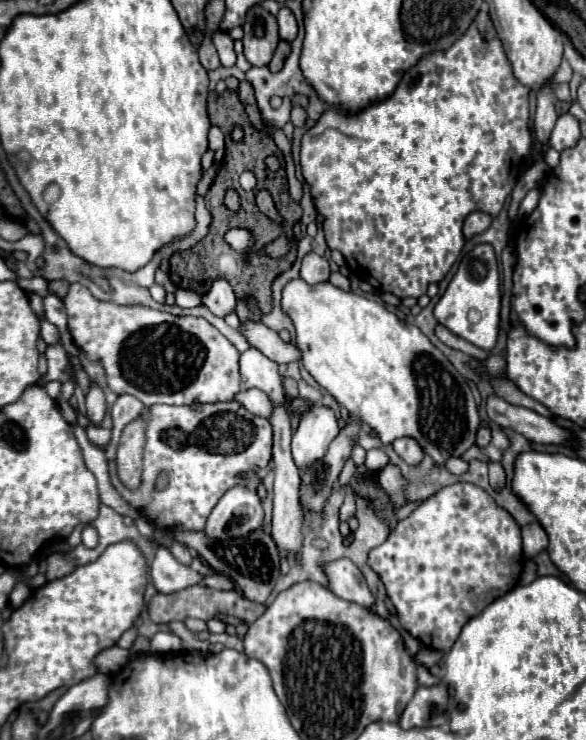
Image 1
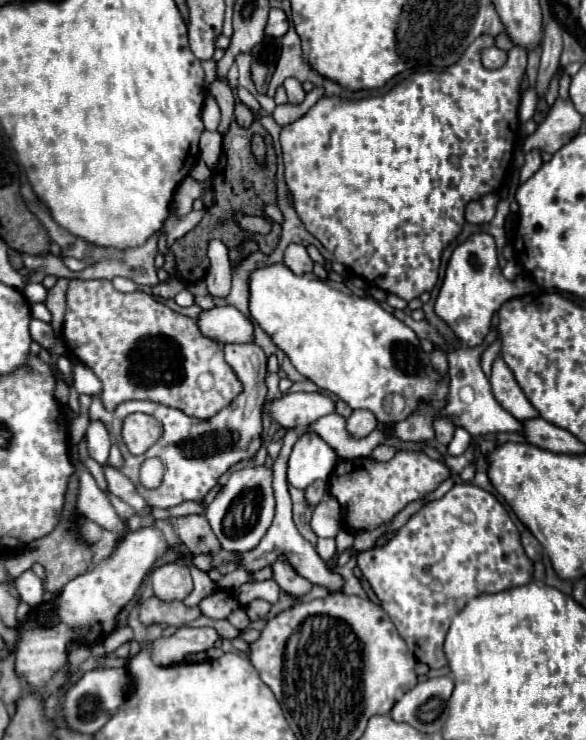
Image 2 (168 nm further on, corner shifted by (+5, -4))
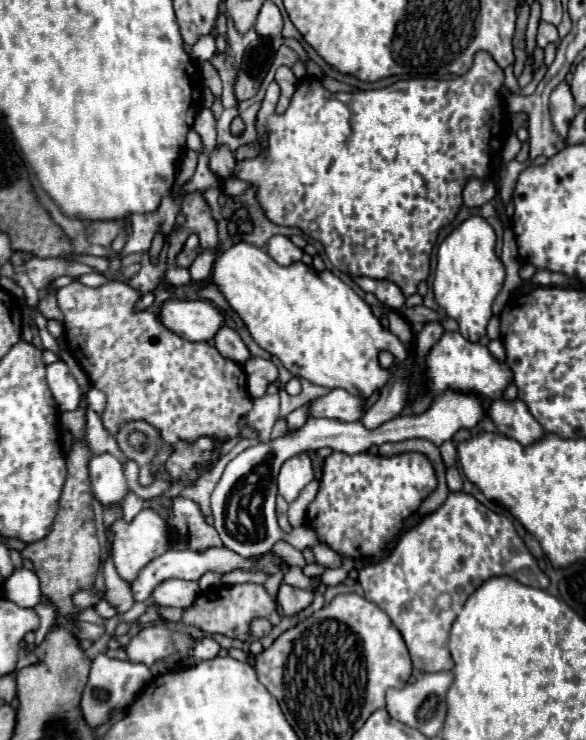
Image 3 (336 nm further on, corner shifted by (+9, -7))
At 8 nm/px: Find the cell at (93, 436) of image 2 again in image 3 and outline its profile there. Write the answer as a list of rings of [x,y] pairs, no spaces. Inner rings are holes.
[[[111,454],[93,456],[89,462],[91,488],[95,498],[103,508],[121,506],[125,496],[129,494],[129,486],[123,474],[121,462]]]

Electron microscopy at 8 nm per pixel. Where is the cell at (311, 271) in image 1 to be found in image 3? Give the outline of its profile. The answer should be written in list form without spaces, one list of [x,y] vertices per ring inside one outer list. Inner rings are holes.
[[[271,236],[267,242],[267,254],[281,266],[289,266],[301,260],[301,248],[297,248],[287,236]]]

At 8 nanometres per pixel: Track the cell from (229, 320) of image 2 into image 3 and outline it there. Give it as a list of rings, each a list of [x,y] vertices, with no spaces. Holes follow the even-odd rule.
[[[165,300],[157,314],[165,328],[193,342],[211,340],[223,326],[223,316],[219,310],[203,300]]]

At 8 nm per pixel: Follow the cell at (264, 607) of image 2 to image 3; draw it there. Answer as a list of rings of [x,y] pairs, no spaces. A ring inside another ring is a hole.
[[[265,618],[253,620],[253,624],[251,624],[251,634],[253,634],[255,638],[263,638],[263,636],[267,636],[269,632],[271,632],[269,620],[265,620]]]

